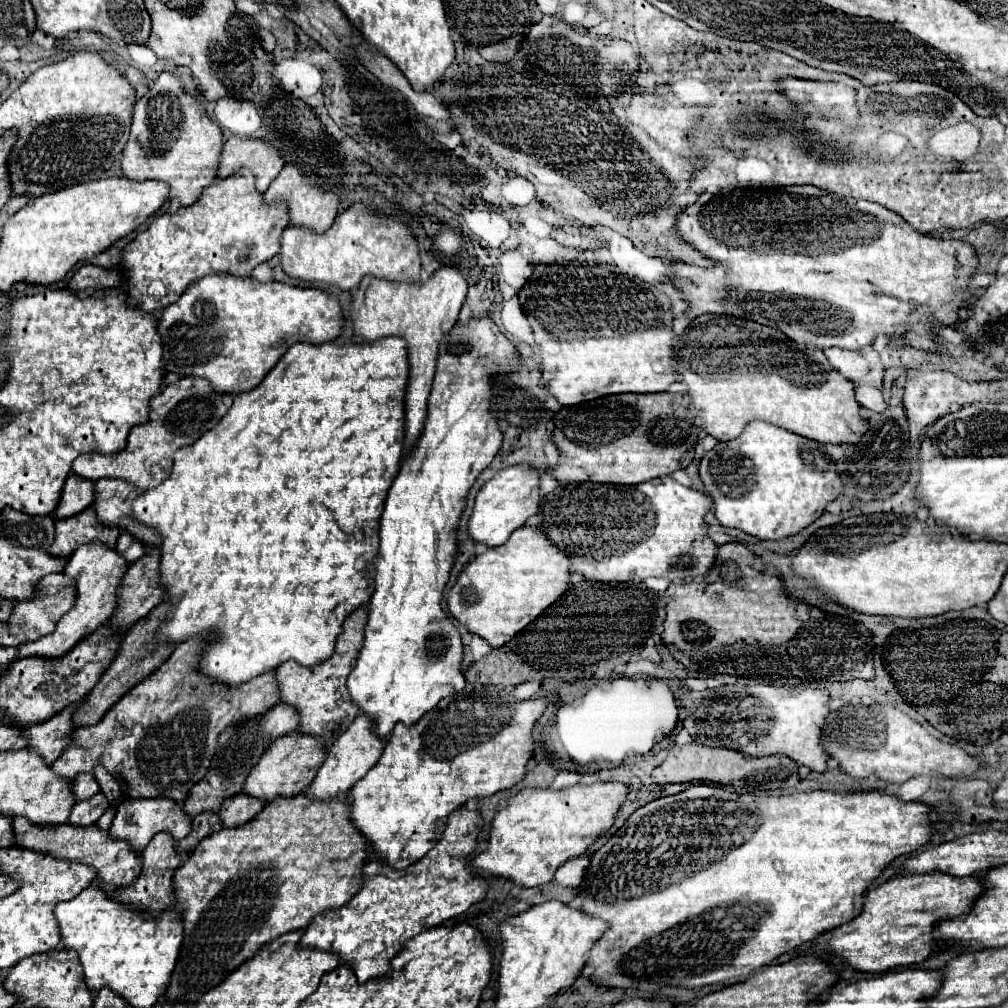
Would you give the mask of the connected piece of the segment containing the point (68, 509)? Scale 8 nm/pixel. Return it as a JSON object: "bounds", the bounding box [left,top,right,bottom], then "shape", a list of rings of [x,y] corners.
{"bounds":[55,474,93,518],"shape":[[[71,474],[67,478],[67,484],[63,488],[59,506],[55,510],[55,518],[69,518],[73,514],[79,514],[81,510],[89,508],[93,504],[93,480],[83,480],[77,474]]]}

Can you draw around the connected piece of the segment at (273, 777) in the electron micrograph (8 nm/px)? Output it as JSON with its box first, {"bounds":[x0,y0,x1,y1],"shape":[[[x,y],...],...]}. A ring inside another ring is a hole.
{"bounds":[245,730,325,802],"shape":[[[295,730],[277,738],[271,742],[267,752],[261,756],[259,764],[251,768],[249,778],[245,780],[245,794],[251,794],[259,800],[271,802],[279,796],[295,796],[303,792],[309,782],[313,782],[317,770],[321,768],[321,762],[325,760],[325,750],[321,750],[321,738],[309,738],[309,734],[297,734]]]}

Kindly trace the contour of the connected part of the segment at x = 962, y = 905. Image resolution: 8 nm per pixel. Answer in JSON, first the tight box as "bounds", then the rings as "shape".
{"bounds":[827,872,983,972],"shape":[[[941,872],[897,876],[865,894],[863,912],[853,922],[847,922],[829,932],[829,942],[827,942],[829,950],[839,954],[849,966],[853,966],[857,970],[865,970],[865,972],[887,972],[887,970],[901,968],[901,966],[921,964],[939,946],[937,938],[933,938],[933,926],[937,922],[957,918],[961,914],[969,914],[969,910],[973,908],[973,902],[981,894],[983,894],[983,886],[977,876],[957,878],[957,876],[949,876],[949,874],[941,874]]]}

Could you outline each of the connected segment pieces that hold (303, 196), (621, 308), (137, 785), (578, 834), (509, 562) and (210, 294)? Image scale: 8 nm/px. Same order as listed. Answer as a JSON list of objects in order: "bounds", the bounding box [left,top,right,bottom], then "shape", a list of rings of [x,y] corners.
[{"bounds":[265,164,339,232],"shape":[[[285,164],[283,170],[279,172],[279,176],[271,182],[269,190],[265,192],[265,200],[273,202],[273,200],[287,200],[289,204],[289,214],[291,214],[291,226],[307,226],[315,232],[325,232],[337,212],[339,212],[339,196],[331,190],[323,190],[313,182],[307,182],[303,178],[303,170],[297,164]]]},{"bounds":[519,264,675,406],"shape":[[[613,264],[541,266],[519,294],[525,302],[527,318],[533,324],[535,340],[541,348],[547,390],[563,404],[575,406],[611,394],[667,392],[675,382],[673,368],[673,318],[669,296],[655,284],[621,274]]]},{"bounds":[53,638,277,802],"shape":[[[205,638],[181,642],[171,658],[129,690],[99,724],[77,728],[75,742],[53,762],[53,770],[75,780],[79,772],[93,772],[97,764],[103,764],[111,774],[117,774],[117,766],[125,766],[125,790],[131,790],[131,796],[169,796],[183,802],[193,784],[207,774],[219,734],[239,718],[259,716],[277,704],[275,670],[245,682],[245,686],[233,686],[233,690],[205,682],[193,670],[201,646],[205,646]]]},{"bounds":[473,782,629,888],"shape":[[[621,782],[575,784],[565,790],[525,788],[509,798],[507,808],[497,812],[489,846],[473,860],[473,868],[483,874],[511,878],[527,888],[549,884],[561,864],[585,854],[589,842],[613,826],[627,794],[629,786]]]},{"bounds":[447,526,571,648],"shape":[[[521,526],[505,544],[489,548],[471,560],[449,592],[447,604],[451,614],[467,630],[485,638],[493,648],[499,648],[567,592],[571,572],[571,560],[565,550],[557,550],[541,534],[541,528]]]},{"bounds":[159,274,343,394],"shape":[[[209,274],[193,282],[181,298],[167,306],[159,320],[159,334],[163,340],[163,360],[167,372],[183,376],[199,374],[207,378],[215,392],[241,394],[253,390],[269,370],[281,360],[289,346],[301,342],[323,344],[335,340],[343,330],[343,310],[335,294],[319,288],[289,286],[283,282],[257,282],[255,278],[237,278],[233,274]]]}]

